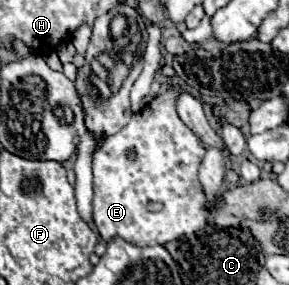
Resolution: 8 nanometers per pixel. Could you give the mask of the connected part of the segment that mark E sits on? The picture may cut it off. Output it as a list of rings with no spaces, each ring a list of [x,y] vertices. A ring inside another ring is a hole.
[[[167,88],[163,94],[155,96],[151,104],[131,116],[125,128],[105,138],[101,148],[93,154],[93,220],[103,240],[121,236],[137,246],[149,246],[165,244],[177,236],[205,228],[205,194],[197,178],[201,158],[205,156],[205,146],[177,116],[175,98],[177,92],[173,92],[173,88]],[[129,150],[137,152],[135,160],[129,160]]]

